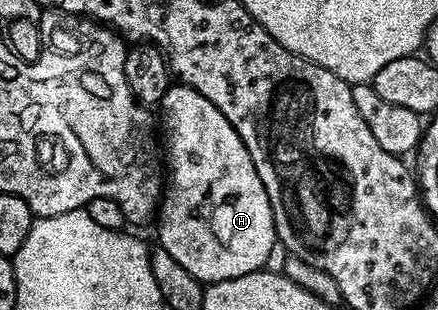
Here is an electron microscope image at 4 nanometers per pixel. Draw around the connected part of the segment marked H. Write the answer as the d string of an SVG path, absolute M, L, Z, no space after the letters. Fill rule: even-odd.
M172 84L168 92L164 92L161 110L160 130L165 145L167 142L170 147L164 150L168 177L156 215L157 245L166 250L168 256L180 264L180 268L192 272L192 276L196 276L196 280L203 284L232 280L236 276L263 269L276 245L274 213L268 192L264 192L264 184L260 184L260 176L252 164L252 156L244 140L240 140L236 128L228 124L224 112L220 112L220 108L216 108L208 96L200 96L200 92L191 86Z

